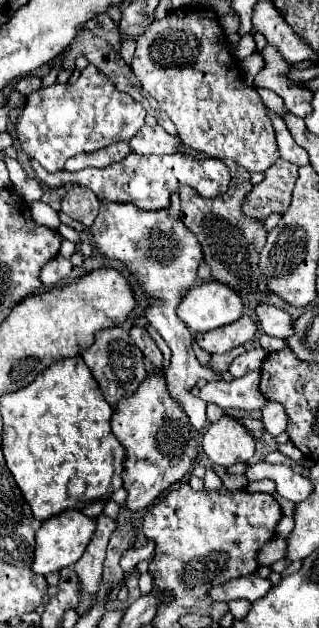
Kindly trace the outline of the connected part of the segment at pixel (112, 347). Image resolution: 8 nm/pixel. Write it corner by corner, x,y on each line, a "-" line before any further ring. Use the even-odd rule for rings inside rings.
111,326
111,328
99,330
95,334
93,344
81,352
81,358
91,368
93,376
99,382
99,388
101,388
105,400
111,402
111,406
115,406
115,402
119,402
119,398
123,398
125,394
133,394
137,390
139,382
143,382
143,378
147,374
143,368
141,350
135,346
129,332
121,326

